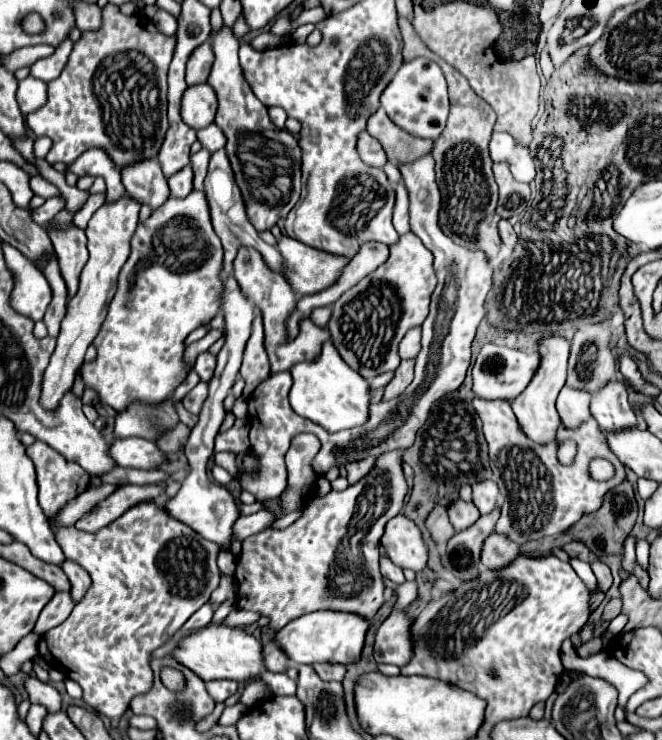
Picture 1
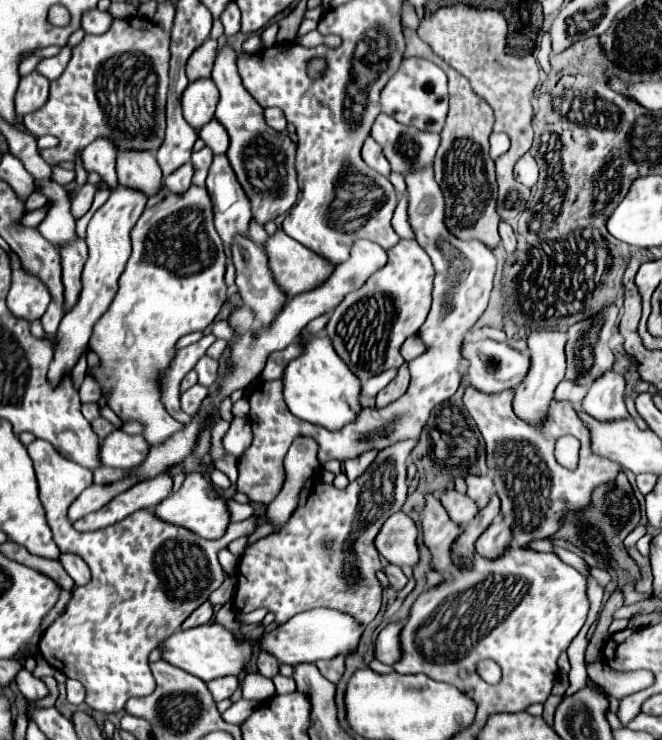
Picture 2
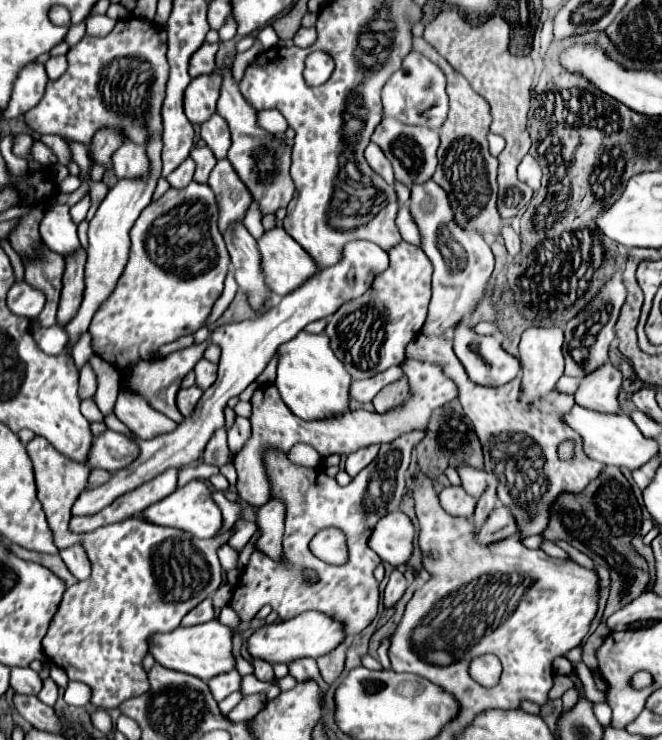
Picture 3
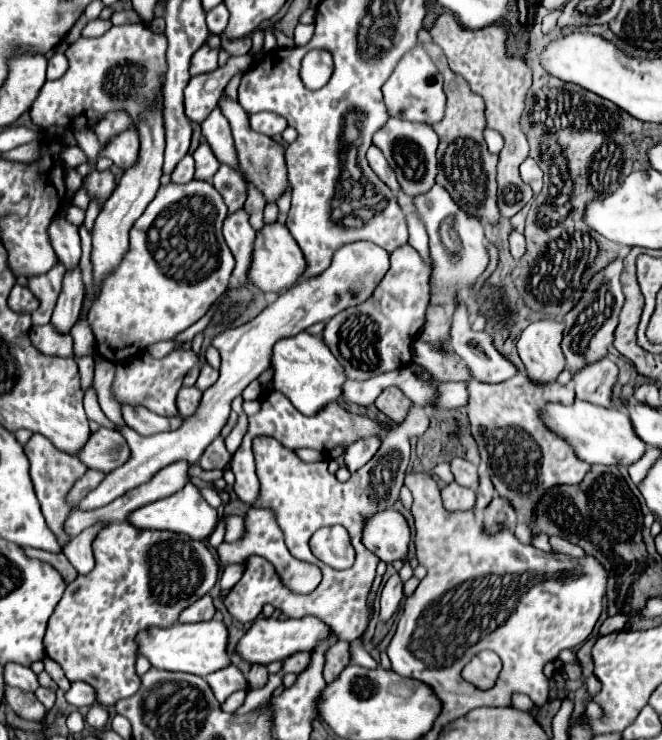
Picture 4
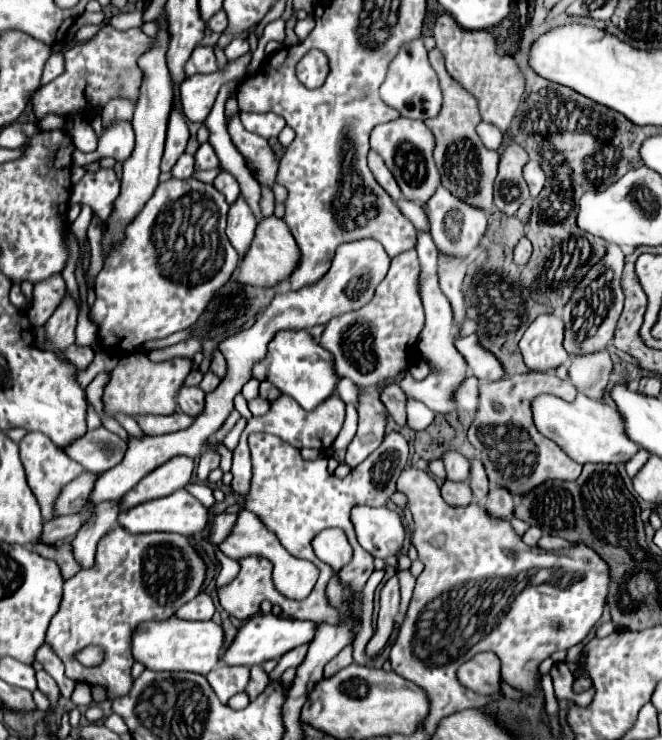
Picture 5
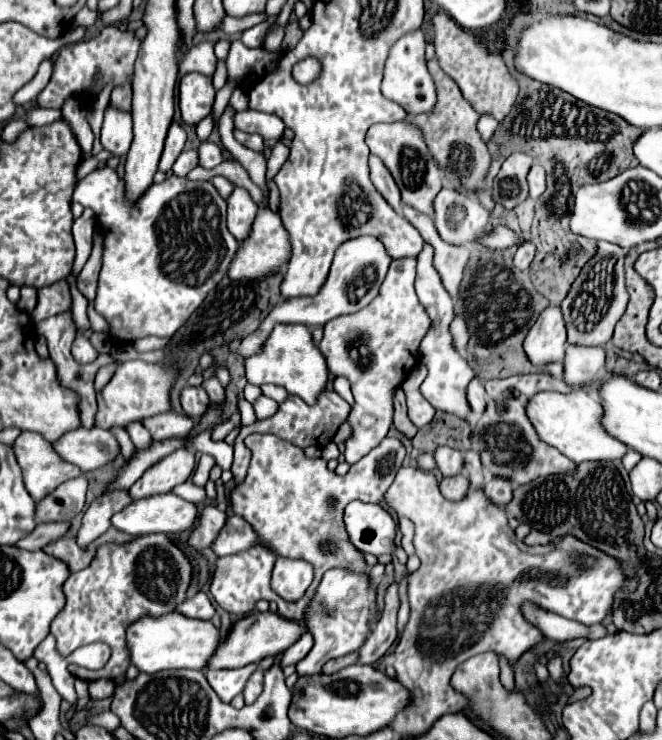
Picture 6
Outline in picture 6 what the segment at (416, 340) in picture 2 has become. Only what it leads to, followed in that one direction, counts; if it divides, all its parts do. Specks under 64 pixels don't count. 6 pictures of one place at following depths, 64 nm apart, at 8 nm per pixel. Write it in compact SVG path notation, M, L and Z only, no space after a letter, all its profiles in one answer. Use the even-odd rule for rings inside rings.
M538 372L538 374L522 374L522 376L510 376L510 378L494 378L486 382L486 392L488 392L488 406L482 418L478 420L472 440L478 448L478 454L482 458L484 468L490 474L502 474L506 478L512 478L514 484L530 482L538 476L546 474L558 474L562 470L574 470L574 462L566 458L562 452L552 448L550 444L542 442L530 424L526 420L524 404L538 392L542 390L554 390L554 392L566 392L572 390L564 380L550 376L548 372Z

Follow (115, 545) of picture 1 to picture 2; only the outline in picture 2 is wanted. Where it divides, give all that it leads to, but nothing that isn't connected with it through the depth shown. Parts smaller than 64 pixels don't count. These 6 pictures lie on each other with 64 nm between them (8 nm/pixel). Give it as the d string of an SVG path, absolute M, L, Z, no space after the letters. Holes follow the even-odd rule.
M36 438L28 446L28 454L34 462L40 502L46 510L46 518L52 528L56 546L60 548L60 552L80 554L92 570L92 580L86 586L78 586L72 590L72 596L64 614L58 620L54 620L54 624L50 624L48 630L42 634L40 652L50 666L60 670L68 678L74 678L84 684L86 704L90 708L100 710L104 714L118 712L124 708L128 698L146 696L154 690L154 678L148 666L148 654L172 632L176 632L180 624L202 602L206 602L208 596L224 582L226 574L216 556L234 538L252 534L256 528L254 518L230 524L226 534L218 540L204 540L182 526L164 524L152 514L152 510L142 510L142 512L138 510L130 514L130 518L124 518L122 522L116 522L114 526L108 526L96 532L76 532L68 520L68 508L74 496L78 496L84 488L88 488L88 484L92 484L92 472L60 456L54 450L54 446L50 446L50 442L46 440Z

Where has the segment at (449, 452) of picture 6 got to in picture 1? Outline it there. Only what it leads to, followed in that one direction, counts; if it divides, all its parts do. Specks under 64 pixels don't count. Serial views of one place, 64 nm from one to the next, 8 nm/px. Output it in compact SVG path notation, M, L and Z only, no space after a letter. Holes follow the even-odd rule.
M492 480L484 482L474 482L472 484L472 498L480 514L488 514L496 506L496 496L498 496L498 486Z

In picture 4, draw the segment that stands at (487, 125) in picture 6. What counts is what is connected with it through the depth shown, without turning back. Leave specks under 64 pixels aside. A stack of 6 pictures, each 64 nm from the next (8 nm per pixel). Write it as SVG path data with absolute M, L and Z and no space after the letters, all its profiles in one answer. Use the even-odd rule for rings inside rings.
M486 128L486 130L484 130L484 140L486 140L486 144L488 144L488 150L490 150L490 152L498 154L498 152L502 150L502 144L504 144L504 140L502 140L502 136L500 136L496 130L490 130L490 128Z

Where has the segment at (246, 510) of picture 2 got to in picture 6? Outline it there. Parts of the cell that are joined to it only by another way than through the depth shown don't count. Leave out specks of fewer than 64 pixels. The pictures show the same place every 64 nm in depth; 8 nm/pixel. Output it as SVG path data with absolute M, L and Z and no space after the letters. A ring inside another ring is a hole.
M184 482L182 486L176 486L176 488L172 488L172 492L174 492L176 496L180 496L182 500L196 502L196 504L204 504L204 500L206 500L206 492L204 492L204 488L200 488L200 486L194 486L192 482Z

